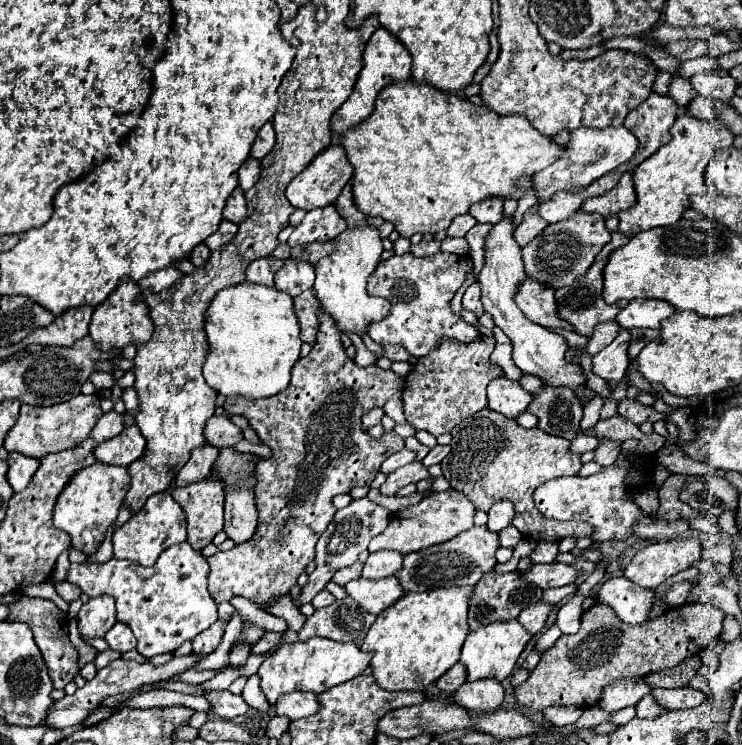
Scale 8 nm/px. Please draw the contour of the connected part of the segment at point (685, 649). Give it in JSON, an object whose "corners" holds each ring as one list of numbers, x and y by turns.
{"corners":[[597,603,583,613,581,629,575,635,561,635,551,649,541,655,531,677,515,689,515,699,521,707,543,711,549,705,591,707,599,701,601,689,621,677,649,675,669,669,705,651,721,635,725,613,705,603,685,603,667,609,661,617,643,623,623,623,609,605]]}

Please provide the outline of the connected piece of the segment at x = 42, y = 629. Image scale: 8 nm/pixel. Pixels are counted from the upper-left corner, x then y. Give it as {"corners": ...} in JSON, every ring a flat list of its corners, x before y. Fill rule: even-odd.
{"corners":[[21,595,17,601,9,603,9,617,7,619,9,621,23,621,23,623,27,623,31,627,31,631,35,635,35,643,41,649,41,655,43,655,43,659,47,663,49,677,53,679,53,685,57,689,63,689,79,673,77,649,69,641,69,621,67,621,67,615,53,601]]}

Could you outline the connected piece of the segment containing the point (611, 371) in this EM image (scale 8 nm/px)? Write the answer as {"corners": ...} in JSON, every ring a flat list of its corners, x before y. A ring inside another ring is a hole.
{"corners":[[619,329,619,335,601,353,593,357,593,371,609,383,619,383,629,365,629,341,631,333,627,329]]}

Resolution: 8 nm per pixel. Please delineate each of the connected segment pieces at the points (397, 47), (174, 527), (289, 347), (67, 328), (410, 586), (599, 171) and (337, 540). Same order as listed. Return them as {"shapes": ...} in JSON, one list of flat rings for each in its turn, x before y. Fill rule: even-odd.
{"shapes":[[[379,27,373,37,369,39,367,47,365,47,365,55,363,55,365,63,363,69,359,71,357,83,353,87,353,93,349,95,349,99,341,105,341,109,331,117,331,131,333,135,339,139,345,135,345,131,355,129,361,121,367,121,369,115,375,109,375,99,379,95,379,91,391,83,397,81,407,81,411,79,411,55,409,51,405,51,403,43,399,43,385,27]],[[165,489,157,495,151,495,145,503,145,507,135,513,123,527,119,527,113,533,113,553,117,559,123,557,133,557,129,561,139,563,139,565,153,565,159,557,161,551,169,549,171,545,183,543,187,539,187,519,185,519,185,511,181,509,181,505,171,497,171,489]],[[249,281,233,285,231,289,223,289,215,295,207,309,205,331,209,339,209,357,203,367,203,375,207,383,221,395,243,397,243,399,259,399,271,397,279,391,285,391,291,381,291,369,299,359,301,339,299,339,299,317,293,309,293,299,275,287,253,285]],[[77,307,65,311,65,315,57,317,49,327,41,327,29,335,19,347,25,347,29,343,41,343,41,345,59,345,69,347,77,339,83,339,87,335,87,327,91,321,91,307]],[[487,525,471,527,469,531,463,531,447,543,405,555,403,569,397,573,397,579,401,581,405,591,429,591,437,587,475,585,487,571,491,571,497,565,495,551,499,547,499,533,489,531]],[[607,127,607,129,573,129,571,141,567,145,567,151,547,169,539,171,533,177,537,199,547,201,557,191,579,191,579,187,585,187,593,183,597,177,613,171,621,163,629,161,633,153,637,151,637,139,627,127]],[[367,497,363,499,353,499,345,509,339,509,333,517,333,521,329,523,327,531,319,537,319,543,317,543,317,557,315,557,315,571,309,575,309,583,303,587,301,591,301,603,309,603,325,585,327,581,331,581,331,577,343,569,343,567,349,567,357,561,359,553,363,553,369,545,369,541,379,535,387,523,389,523,389,517,391,517,391,511,387,511,385,507,369,501]]]}

